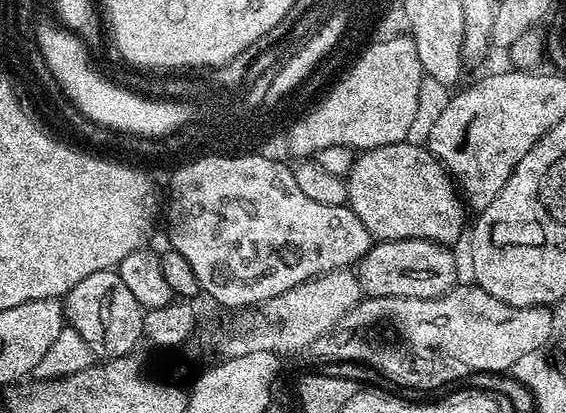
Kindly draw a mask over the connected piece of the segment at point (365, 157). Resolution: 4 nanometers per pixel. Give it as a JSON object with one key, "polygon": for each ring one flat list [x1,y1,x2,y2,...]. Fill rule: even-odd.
{"polygon":[[415,140,399,141,393,145,383,145,361,152,352,165,346,178,348,187,349,209,362,219,376,241,393,241,394,239,426,239,436,241,439,245,455,246,460,232,464,229,466,205,462,194,452,179,447,167,437,159,423,144,415,145]]}

